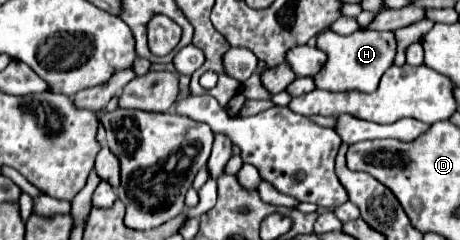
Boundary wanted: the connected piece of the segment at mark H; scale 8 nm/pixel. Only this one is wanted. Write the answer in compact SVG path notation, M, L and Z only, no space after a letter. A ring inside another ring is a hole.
M324 30L316 36L316 48L326 52L326 64L324 68L314 76L314 84L318 90L328 90L328 92L350 92L350 90L358 90L358 92L374 92L378 88L378 82L382 78L382 74L392 66L394 62L394 54L396 54L396 40L392 32L374 32L374 30L360 30L354 32L350 36L340 36L332 30Z

